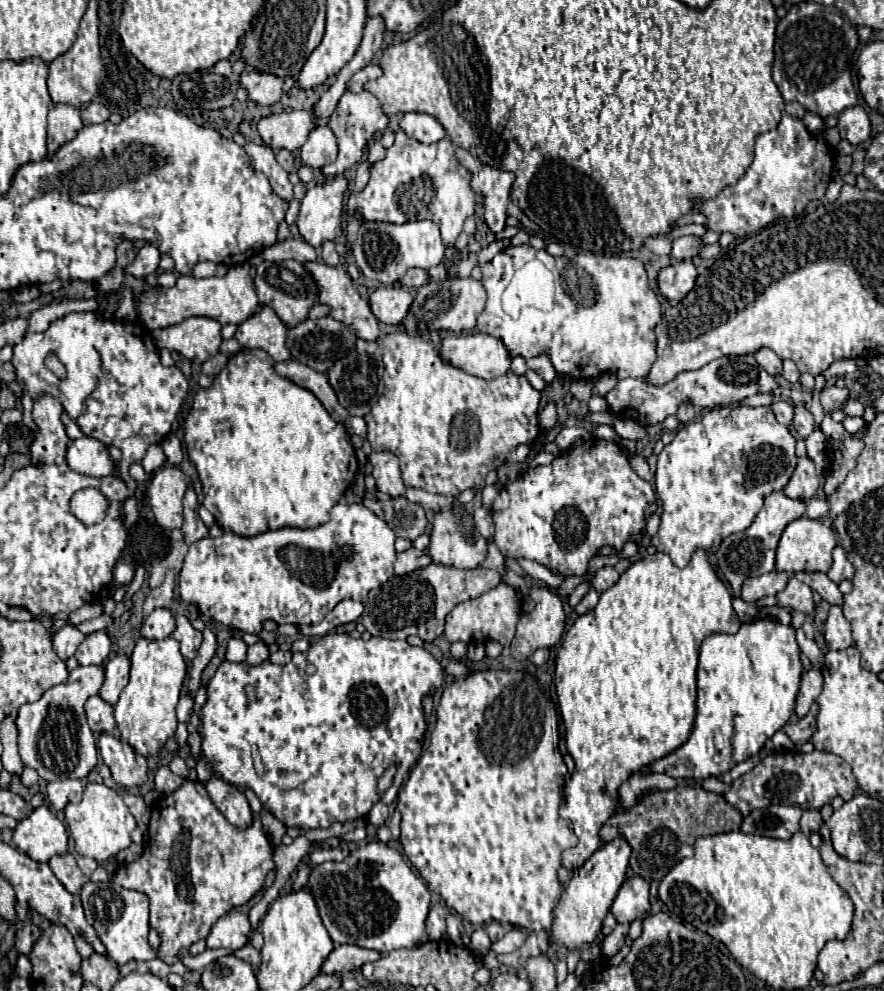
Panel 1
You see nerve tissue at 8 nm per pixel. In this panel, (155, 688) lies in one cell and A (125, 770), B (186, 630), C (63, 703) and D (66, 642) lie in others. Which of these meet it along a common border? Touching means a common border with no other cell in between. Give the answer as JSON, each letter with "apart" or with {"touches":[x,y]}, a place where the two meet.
{"A":{"touches":[130,746]},"B":{"touches":[179,649]},"C":"apart","D":"apart"}

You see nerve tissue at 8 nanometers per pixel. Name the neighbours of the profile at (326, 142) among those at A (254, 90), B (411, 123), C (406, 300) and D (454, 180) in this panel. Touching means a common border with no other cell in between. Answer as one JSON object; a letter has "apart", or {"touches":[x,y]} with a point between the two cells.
{"A":"apart","B":"apart","C":"apart","D":"apart"}

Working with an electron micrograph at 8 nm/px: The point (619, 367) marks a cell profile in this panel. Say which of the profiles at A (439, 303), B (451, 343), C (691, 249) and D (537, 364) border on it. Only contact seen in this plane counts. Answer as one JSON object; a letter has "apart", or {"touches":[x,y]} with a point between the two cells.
{"A":{"touches":[484,306]},"B":{"touches":[498,339]},"C":"apart","D":{"touches":[549,360]}}

